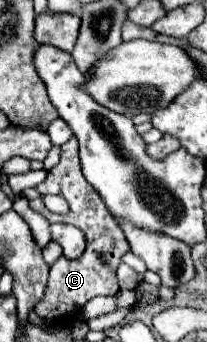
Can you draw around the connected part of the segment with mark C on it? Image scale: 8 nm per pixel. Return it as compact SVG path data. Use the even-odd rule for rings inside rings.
M71 138L69 142L65 142L61 146L61 162L55 168L51 168L45 182L41 182L37 186L41 196L45 196L45 194L63 196L69 202L69 212L67 214L53 214L45 208L41 198L31 200L31 208L37 210L39 214L43 214L49 222L73 224L87 234L87 250L83 252L81 258L77 258L77 260L59 258L51 266L51 276L49 276L49 282L47 282L47 290L45 290L45 296L41 298L41 302L39 302L39 318L51 320L51 322L63 322L63 320L75 318L81 312L81 308L87 304L87 300L91 300L95 296L117 294L119 284L117 284L115 270L121 262L121 256L125 252L129 252L129 244L125 240L123 230L119 228L115 218L105 208L99 194L89 186L89 182L81 174L77 150L79 150L77 138Z

